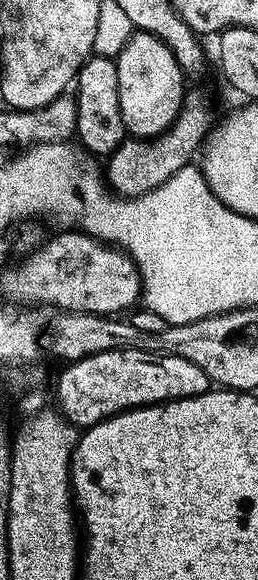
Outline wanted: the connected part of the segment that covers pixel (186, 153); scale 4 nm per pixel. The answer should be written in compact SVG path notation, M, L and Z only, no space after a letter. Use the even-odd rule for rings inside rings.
M187 92L182 98L181 105L177 106L174 122L168 128L153 139L123 139L109 154L104 165L104 176L107 185L119 197L139 197L150 193L156 187L160 187L176 171L180 171L186 165L195 160L196 154L201 150L211 128L212 120L208 117L210 109L206 101L198 93Z

